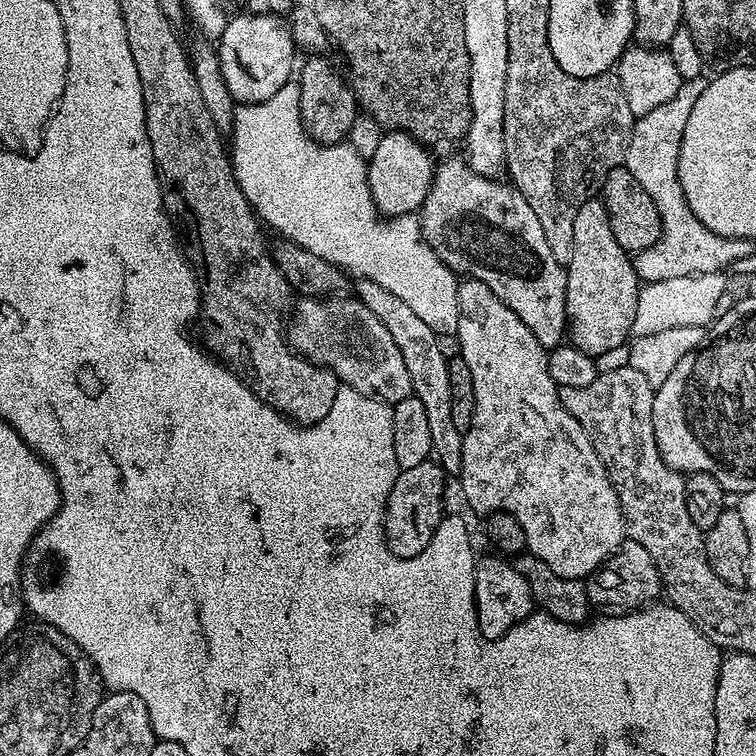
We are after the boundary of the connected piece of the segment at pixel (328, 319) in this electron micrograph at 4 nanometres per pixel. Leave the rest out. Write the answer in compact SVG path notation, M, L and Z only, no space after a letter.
M332 294L327 298L300 298L296 309L292 312L292 321L286 324L286 339L292 345L293 352L299 352L306 360L328 368L340 379L341 385L358 390L358 394L372 396L375 400L383 400L391 406L402 398L413 395L410 374L402 353L394 344L394 339L386 330L386 326L367 309L357 298L348 294Z

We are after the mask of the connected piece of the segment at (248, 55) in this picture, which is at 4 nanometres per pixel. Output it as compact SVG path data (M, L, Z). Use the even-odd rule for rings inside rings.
M267 12L243 15L233 15L224 33L218 37L222 78L226 78L226 90L230 90L233 101L257 104L274 98L274 94L293 79L298 49L291 27L281 17L269 16Z

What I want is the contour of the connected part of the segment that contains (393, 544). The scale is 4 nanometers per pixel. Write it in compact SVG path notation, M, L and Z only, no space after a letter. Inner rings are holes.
M429 458L418 466L401 468L388 495L384 511L384 540L398 558L409 560L428 548L434 530L442 522L444 512L444 480L446 473L435 459Z

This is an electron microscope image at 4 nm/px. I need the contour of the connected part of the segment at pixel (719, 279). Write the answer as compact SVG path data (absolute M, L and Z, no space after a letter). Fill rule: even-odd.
M711 272L701 276L686 278L666 278L666 282L644 284L638 294L638 310L634 310L632 336L655 334L678 326L698 326L704 328L716 320L714 306L726 285L724 272Z

